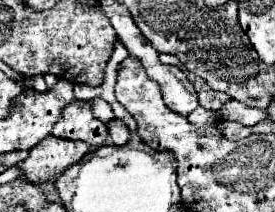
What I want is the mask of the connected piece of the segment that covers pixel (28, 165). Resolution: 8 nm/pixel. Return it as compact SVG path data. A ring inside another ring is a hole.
M47 135L29 151L29 157L19 165L23 169L23 179L33 185L53 183L61 171L81 161L83 155L87 155L91 149L93 147L83 141L67 141Z

